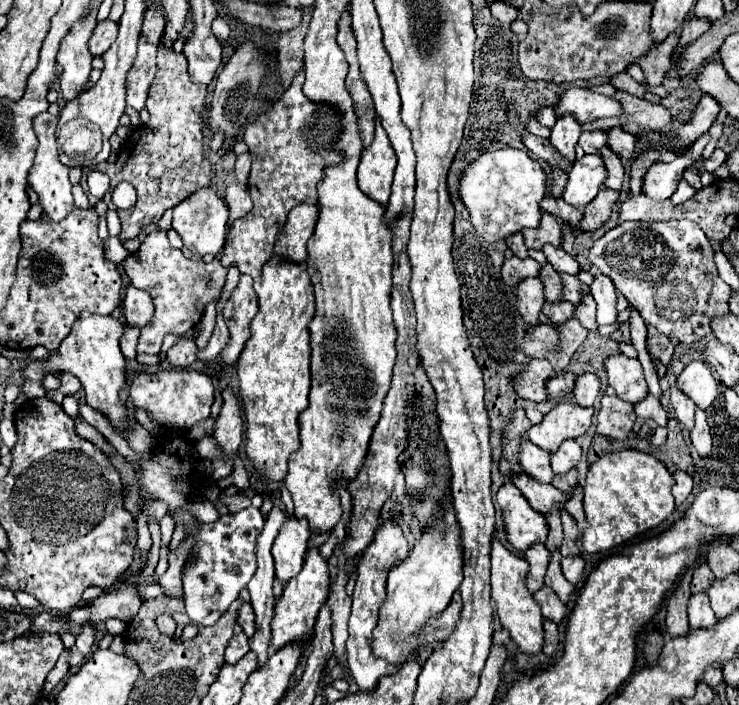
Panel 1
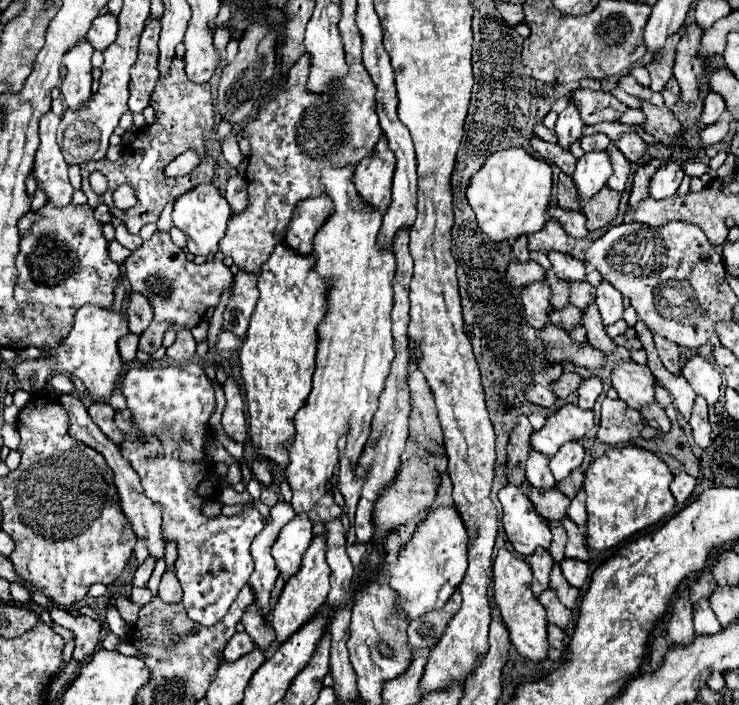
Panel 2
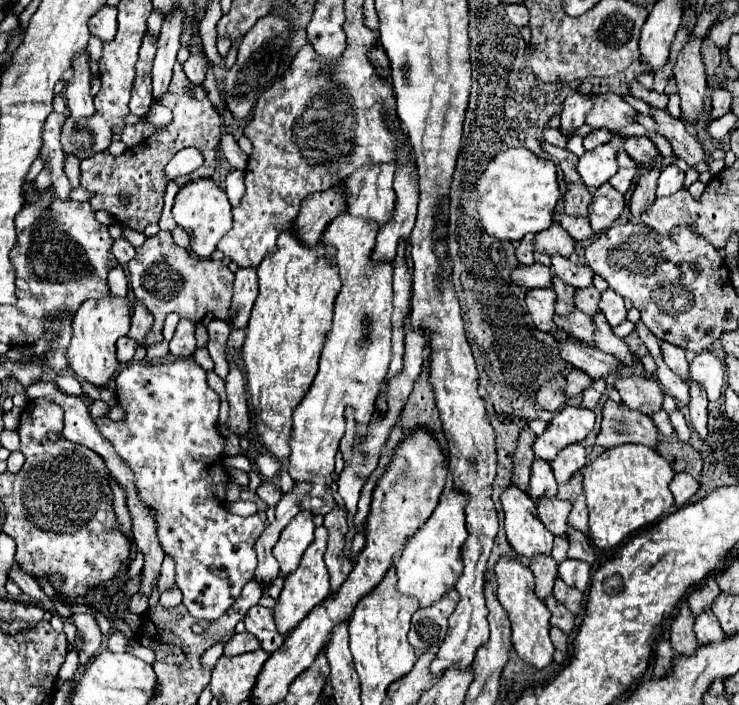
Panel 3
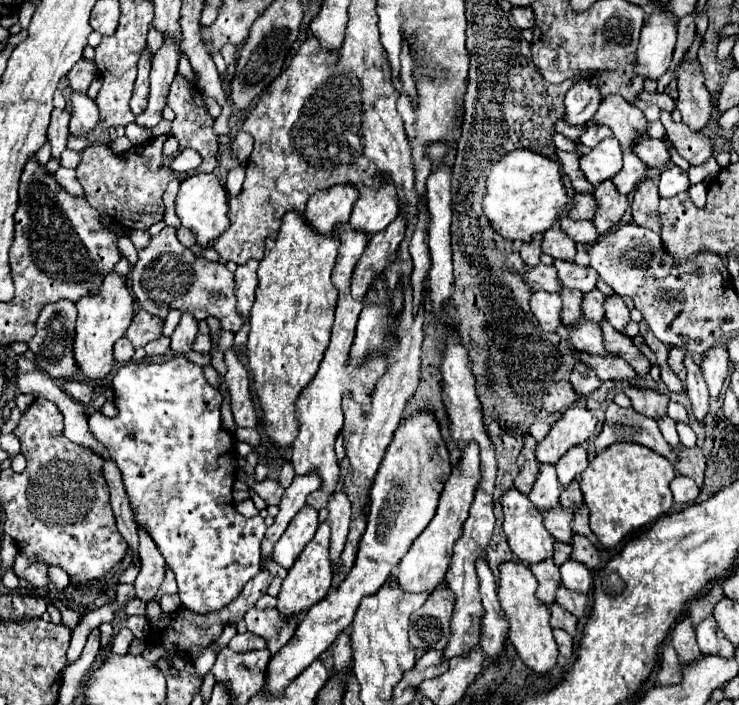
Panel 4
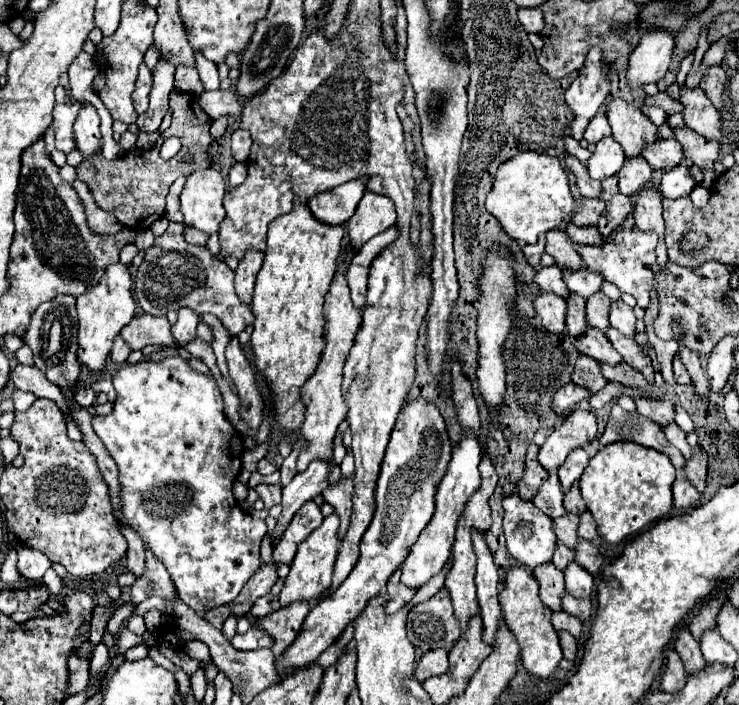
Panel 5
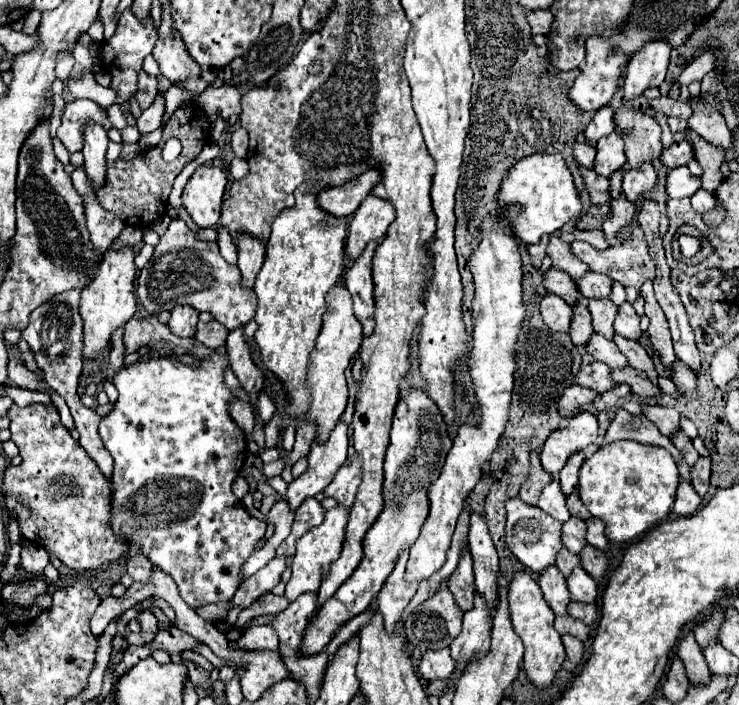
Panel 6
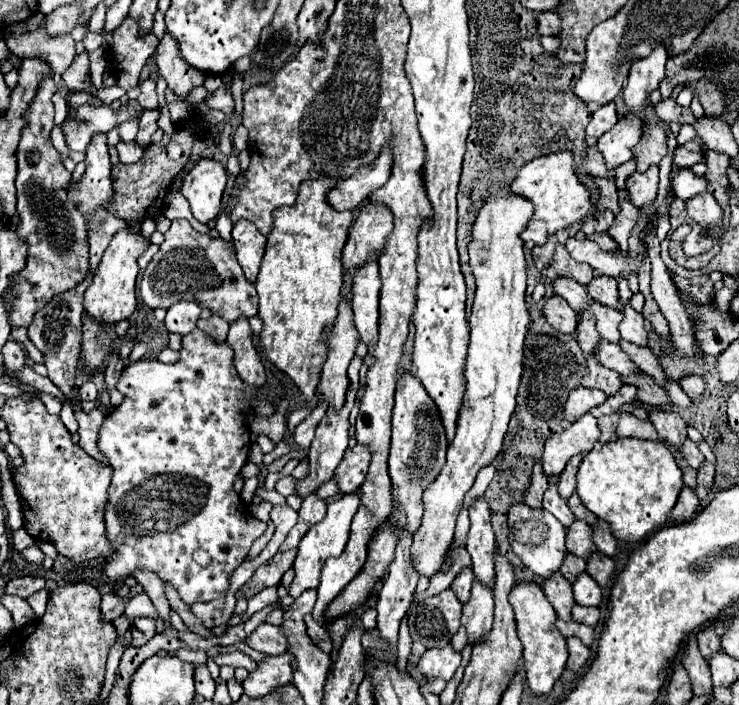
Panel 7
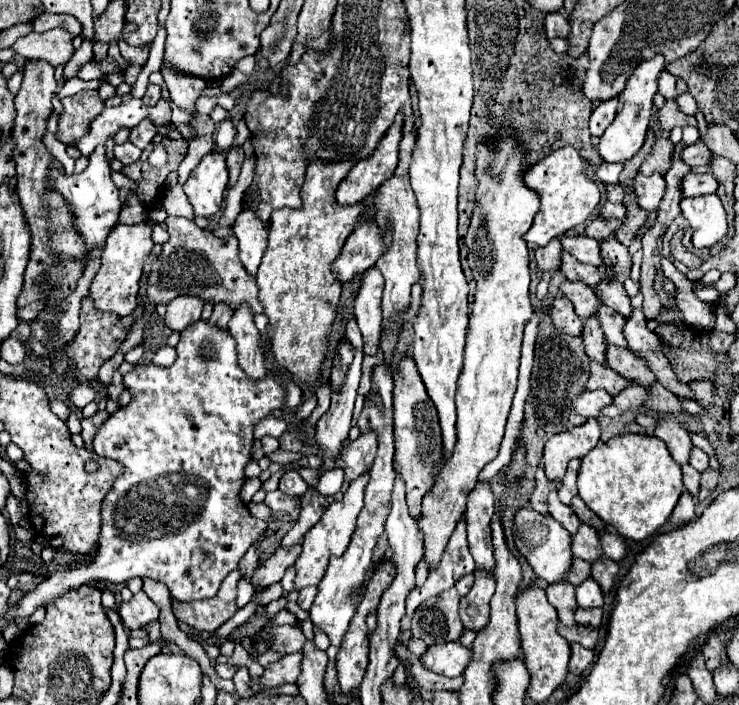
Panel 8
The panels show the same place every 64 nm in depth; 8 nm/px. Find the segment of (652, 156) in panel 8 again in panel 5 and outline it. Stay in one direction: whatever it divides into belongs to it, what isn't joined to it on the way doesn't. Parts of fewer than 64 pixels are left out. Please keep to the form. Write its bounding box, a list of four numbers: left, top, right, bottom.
[604,98,656,156]

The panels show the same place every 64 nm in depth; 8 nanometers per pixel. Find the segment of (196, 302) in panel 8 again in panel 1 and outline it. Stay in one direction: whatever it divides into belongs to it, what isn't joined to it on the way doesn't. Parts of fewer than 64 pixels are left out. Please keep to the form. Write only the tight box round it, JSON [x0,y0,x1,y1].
[166,338,196,368]

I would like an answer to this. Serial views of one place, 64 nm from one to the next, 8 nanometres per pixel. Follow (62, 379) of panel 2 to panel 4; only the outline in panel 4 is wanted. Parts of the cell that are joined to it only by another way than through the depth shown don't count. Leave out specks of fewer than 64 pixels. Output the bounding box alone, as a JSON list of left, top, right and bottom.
[62,380,92,406]

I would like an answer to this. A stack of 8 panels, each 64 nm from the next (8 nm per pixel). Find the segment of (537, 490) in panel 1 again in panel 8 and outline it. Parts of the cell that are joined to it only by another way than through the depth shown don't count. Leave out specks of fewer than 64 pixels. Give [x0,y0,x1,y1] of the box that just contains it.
[572,524,604,564]

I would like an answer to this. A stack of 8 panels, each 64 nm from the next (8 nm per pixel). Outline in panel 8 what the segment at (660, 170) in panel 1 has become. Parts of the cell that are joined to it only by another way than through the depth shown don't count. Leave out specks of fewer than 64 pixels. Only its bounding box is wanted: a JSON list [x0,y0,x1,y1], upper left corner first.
[680,170,718,198]

